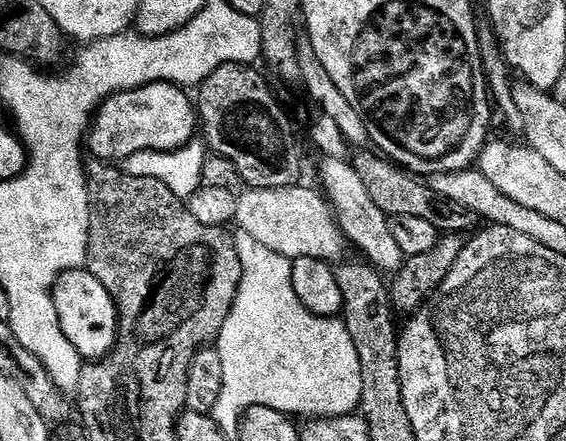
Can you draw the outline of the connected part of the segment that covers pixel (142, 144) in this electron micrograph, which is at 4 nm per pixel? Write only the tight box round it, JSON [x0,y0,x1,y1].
[88,83,200,161]

